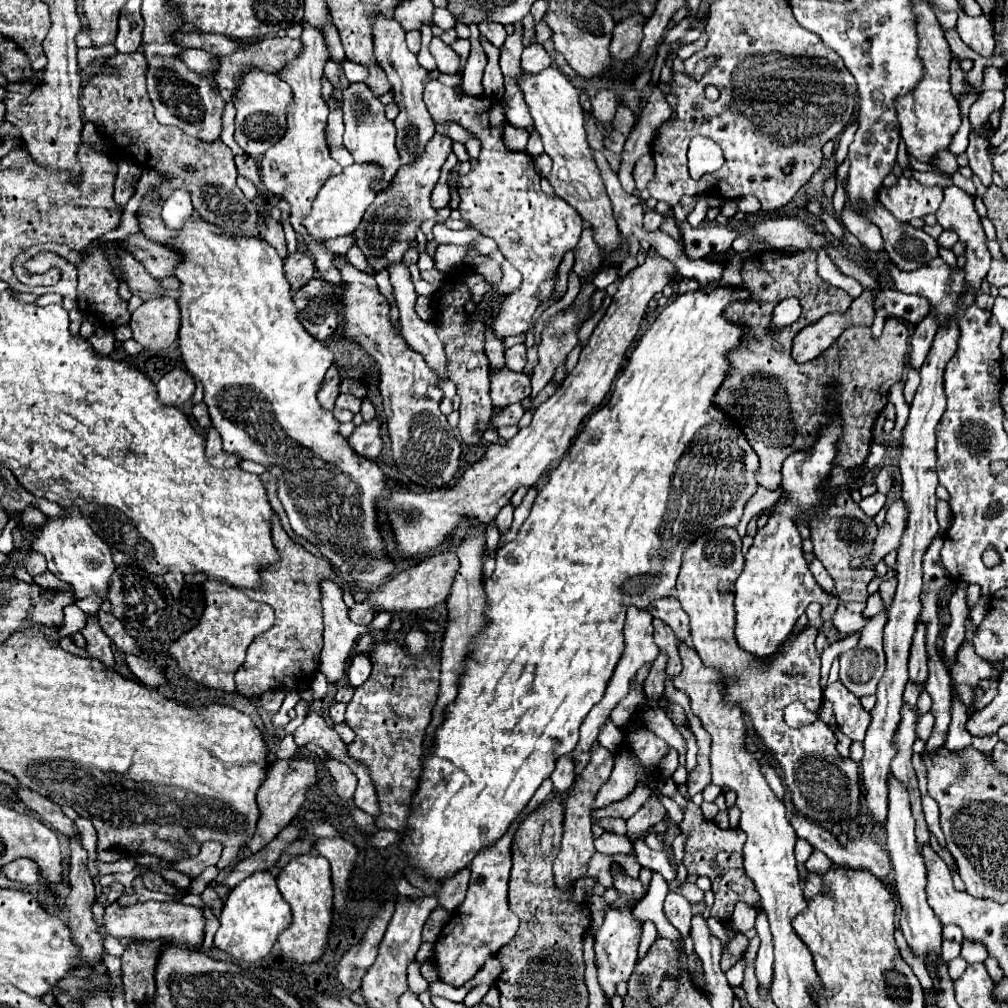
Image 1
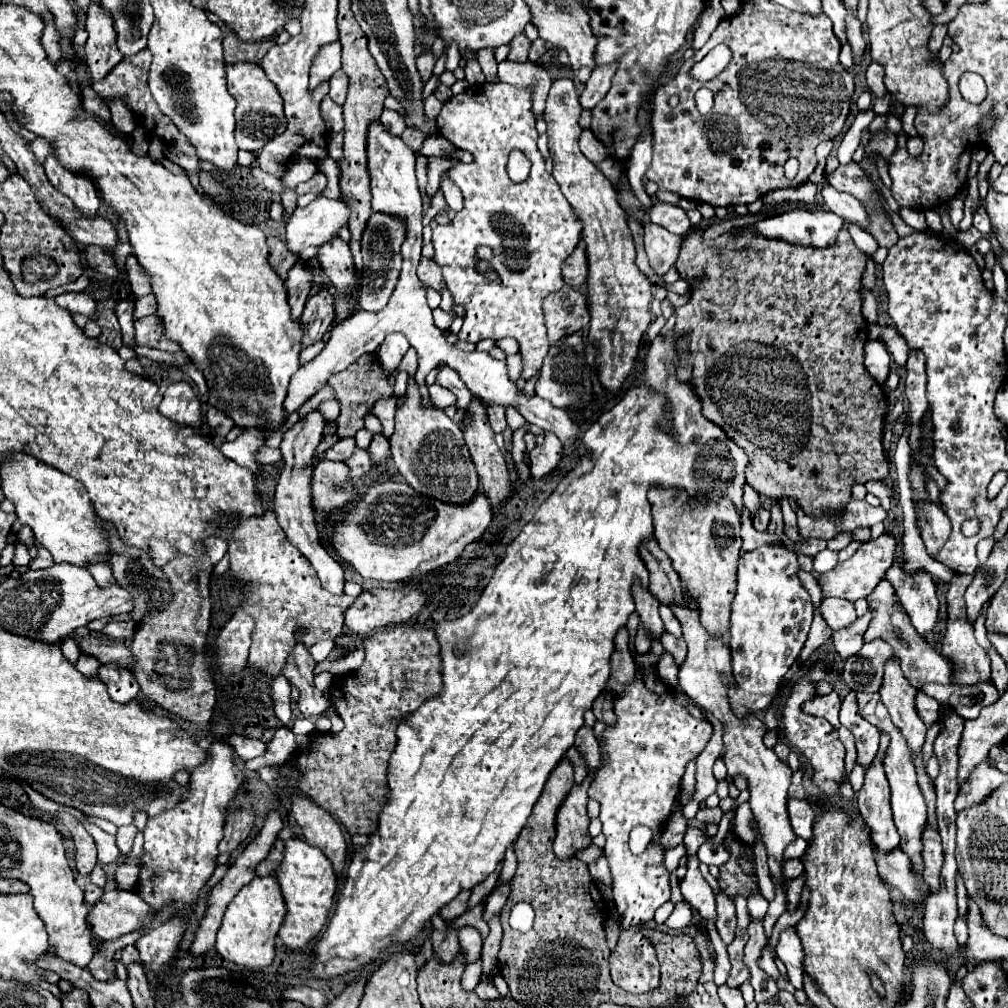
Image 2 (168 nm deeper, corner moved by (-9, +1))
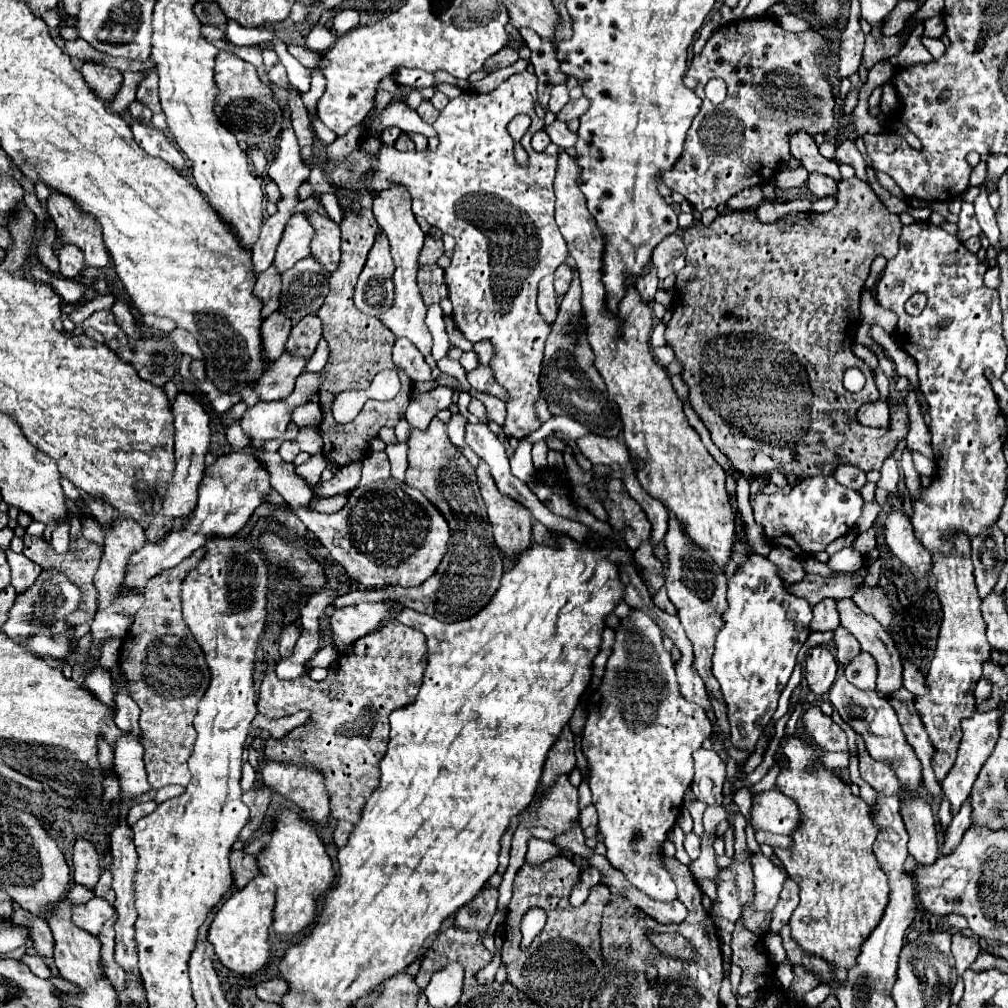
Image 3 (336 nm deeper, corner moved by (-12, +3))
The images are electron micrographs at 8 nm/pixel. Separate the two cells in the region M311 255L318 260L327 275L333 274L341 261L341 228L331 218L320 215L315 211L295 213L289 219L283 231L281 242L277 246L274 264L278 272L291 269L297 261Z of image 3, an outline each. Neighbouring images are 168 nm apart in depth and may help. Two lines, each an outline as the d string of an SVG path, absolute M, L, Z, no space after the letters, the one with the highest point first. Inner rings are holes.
M308 211L308 218L316 229L311 240L310 255L318 260L327 275L333 274L341 261L341 228L331 218Z
M308 212L295 213L291 216L275 252L274 264L278 272L288 271L297 264L297 261L310 255L314 234L316 229L309 221Z

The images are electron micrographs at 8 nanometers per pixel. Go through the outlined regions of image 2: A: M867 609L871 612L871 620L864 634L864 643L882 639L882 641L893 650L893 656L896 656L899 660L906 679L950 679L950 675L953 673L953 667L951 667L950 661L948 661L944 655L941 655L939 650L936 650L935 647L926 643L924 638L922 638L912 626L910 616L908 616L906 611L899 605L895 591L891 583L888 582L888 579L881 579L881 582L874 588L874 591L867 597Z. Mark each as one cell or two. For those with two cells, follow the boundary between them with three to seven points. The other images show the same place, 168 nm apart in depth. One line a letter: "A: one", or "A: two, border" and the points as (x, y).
A: one

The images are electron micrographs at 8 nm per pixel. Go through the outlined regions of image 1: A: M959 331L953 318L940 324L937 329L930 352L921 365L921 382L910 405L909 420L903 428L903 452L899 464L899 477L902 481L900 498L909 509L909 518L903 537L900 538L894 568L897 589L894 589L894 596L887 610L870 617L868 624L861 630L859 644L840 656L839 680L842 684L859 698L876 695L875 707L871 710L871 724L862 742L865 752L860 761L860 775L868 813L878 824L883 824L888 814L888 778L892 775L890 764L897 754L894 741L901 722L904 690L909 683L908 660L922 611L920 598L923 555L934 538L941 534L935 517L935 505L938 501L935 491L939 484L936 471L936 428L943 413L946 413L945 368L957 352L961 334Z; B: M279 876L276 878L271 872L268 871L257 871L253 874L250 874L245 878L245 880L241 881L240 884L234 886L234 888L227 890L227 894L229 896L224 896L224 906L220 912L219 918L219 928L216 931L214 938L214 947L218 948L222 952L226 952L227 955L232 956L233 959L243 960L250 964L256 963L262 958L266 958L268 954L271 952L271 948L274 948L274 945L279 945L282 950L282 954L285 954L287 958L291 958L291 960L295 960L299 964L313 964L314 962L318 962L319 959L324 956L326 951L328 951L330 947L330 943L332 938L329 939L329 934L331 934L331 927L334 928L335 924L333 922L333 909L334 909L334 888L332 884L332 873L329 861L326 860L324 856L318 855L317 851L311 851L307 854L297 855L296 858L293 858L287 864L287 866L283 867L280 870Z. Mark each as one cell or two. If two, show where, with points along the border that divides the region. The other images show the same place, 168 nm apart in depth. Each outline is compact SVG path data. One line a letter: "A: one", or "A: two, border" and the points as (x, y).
A: two, border (887, 610), (882, 630), (885, 668), (876, 685), (876, 694)
B: two, border (277, 878), (276, 885), (292, 912), (290, 924), (277, 937), (277, 943)

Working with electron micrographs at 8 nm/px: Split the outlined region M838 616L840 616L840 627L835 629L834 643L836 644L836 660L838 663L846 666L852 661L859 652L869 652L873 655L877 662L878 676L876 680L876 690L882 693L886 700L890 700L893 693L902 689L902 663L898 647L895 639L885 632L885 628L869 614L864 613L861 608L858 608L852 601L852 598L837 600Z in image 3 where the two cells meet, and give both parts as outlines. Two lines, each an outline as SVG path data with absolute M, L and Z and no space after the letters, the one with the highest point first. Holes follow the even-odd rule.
M852 598L838 599L837 610L838 616L840 616L841 628L847 629L849 633L856 637L857 641L859 641L861 652L869 652L873 655L878 668L876 690L882 693L886 697L886 700L890 700L893 693L896 693L896 691L904 687L902 676L903 667L894 637L889 636L885 632L885 628L875 618L864 613L861 608L858 608L852 601Z
M838 627L835 629L834 643L836 644L836 660L846 666L856 655L861 652L859 641L847 629Z

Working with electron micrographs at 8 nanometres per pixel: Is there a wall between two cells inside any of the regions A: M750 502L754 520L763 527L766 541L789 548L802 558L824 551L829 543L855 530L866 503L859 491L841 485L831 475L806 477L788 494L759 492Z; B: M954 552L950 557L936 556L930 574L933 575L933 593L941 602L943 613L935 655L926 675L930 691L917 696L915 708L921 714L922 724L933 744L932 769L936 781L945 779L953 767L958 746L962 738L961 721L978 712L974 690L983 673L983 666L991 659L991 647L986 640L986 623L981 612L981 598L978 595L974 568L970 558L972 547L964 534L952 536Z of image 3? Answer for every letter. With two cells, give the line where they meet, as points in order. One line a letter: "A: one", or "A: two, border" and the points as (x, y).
A: one
B: one

